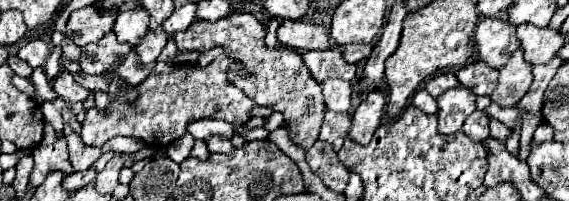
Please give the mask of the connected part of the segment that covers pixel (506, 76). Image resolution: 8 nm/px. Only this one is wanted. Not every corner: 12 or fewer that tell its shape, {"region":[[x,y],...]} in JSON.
{"region":[[517,49],[499,73],[491,101],[515,107],[533,83],[533,65]]}

